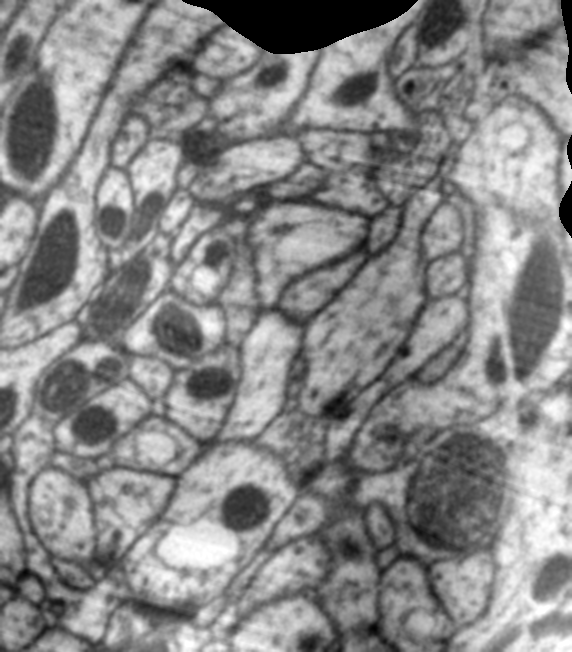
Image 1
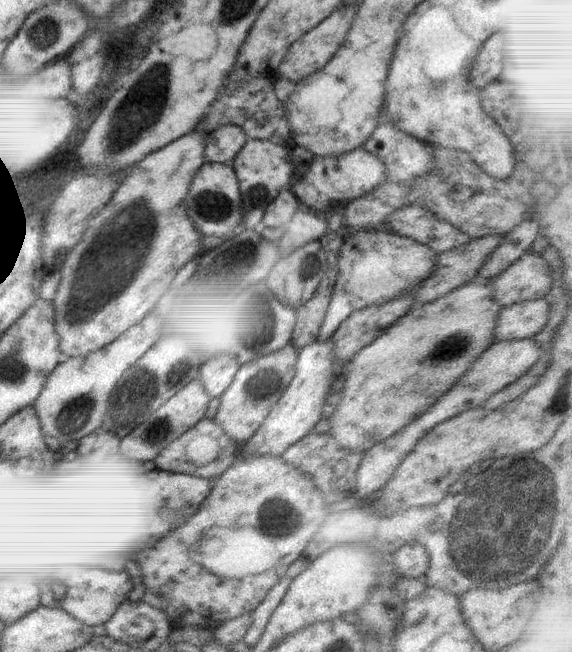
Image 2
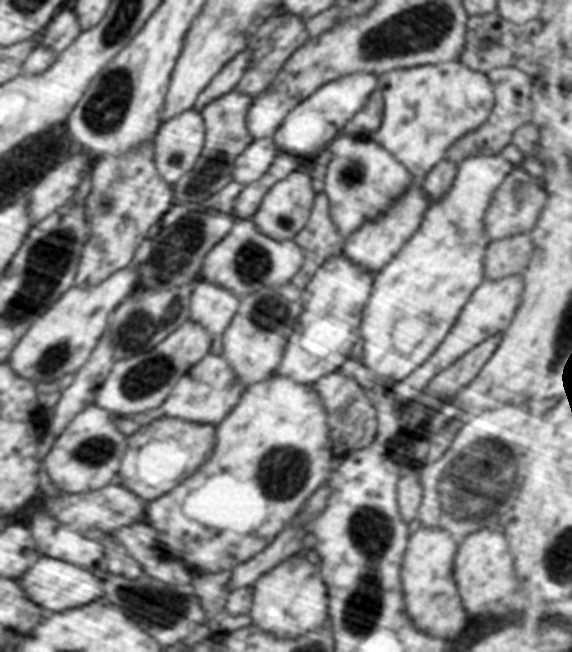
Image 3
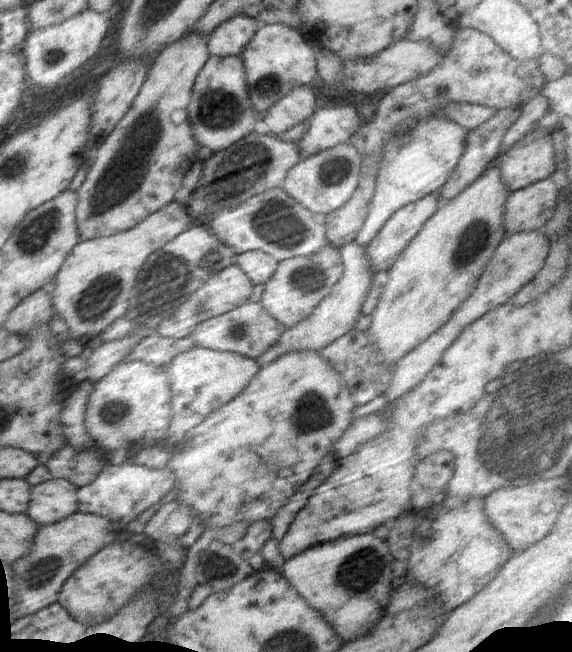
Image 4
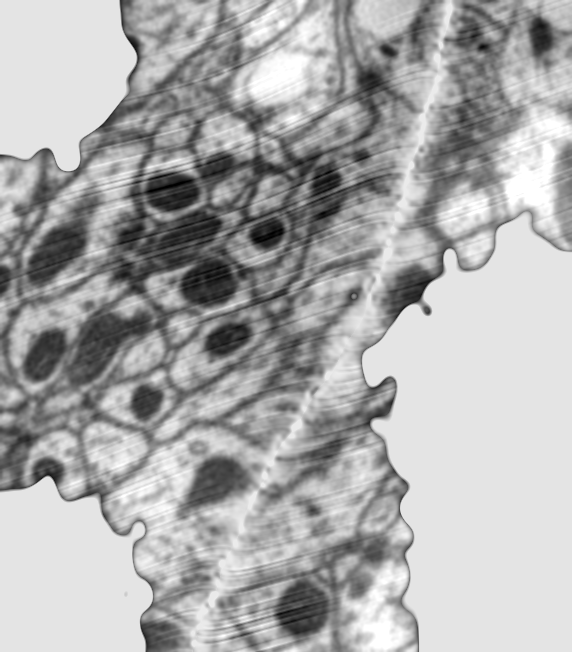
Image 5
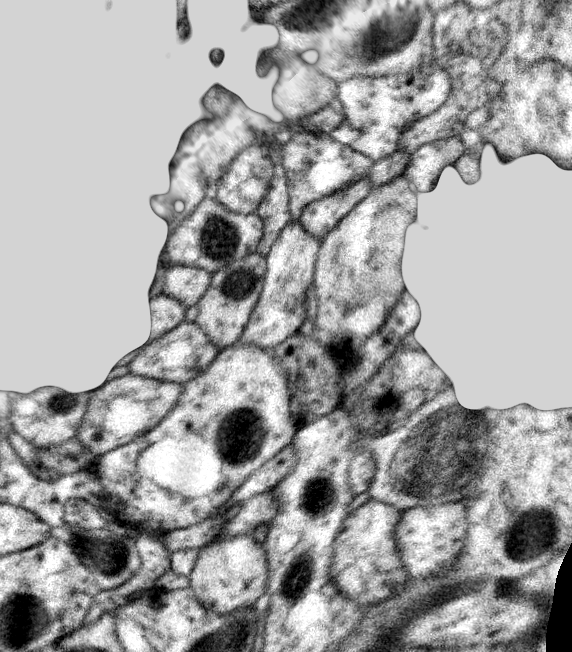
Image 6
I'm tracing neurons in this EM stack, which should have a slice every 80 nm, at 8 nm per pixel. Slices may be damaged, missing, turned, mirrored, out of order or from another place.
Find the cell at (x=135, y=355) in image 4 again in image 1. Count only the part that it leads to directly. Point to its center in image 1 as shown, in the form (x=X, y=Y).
(x=79, y=468)

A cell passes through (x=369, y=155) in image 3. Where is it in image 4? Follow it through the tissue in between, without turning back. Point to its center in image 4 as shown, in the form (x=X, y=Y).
(x=420, y=167)

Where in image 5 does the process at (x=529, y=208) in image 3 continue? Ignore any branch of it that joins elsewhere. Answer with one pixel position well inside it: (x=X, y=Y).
(x=467, y=208)

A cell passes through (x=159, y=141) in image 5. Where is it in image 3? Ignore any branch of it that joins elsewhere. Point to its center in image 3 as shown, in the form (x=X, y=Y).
(x=225, y=82)

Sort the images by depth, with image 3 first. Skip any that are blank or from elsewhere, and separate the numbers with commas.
3, 6, 1, 2, 4, 5

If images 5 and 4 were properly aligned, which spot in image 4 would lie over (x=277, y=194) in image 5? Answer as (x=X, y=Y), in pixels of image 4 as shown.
(x=344, y=128)

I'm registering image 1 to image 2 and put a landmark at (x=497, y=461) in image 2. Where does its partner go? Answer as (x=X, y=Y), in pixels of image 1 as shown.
(x=443, y=432)

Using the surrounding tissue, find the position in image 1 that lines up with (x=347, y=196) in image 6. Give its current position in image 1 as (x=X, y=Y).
(x=348, y=260)

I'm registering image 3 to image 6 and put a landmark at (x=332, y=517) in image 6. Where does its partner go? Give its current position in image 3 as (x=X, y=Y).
(x=387, y=551)

